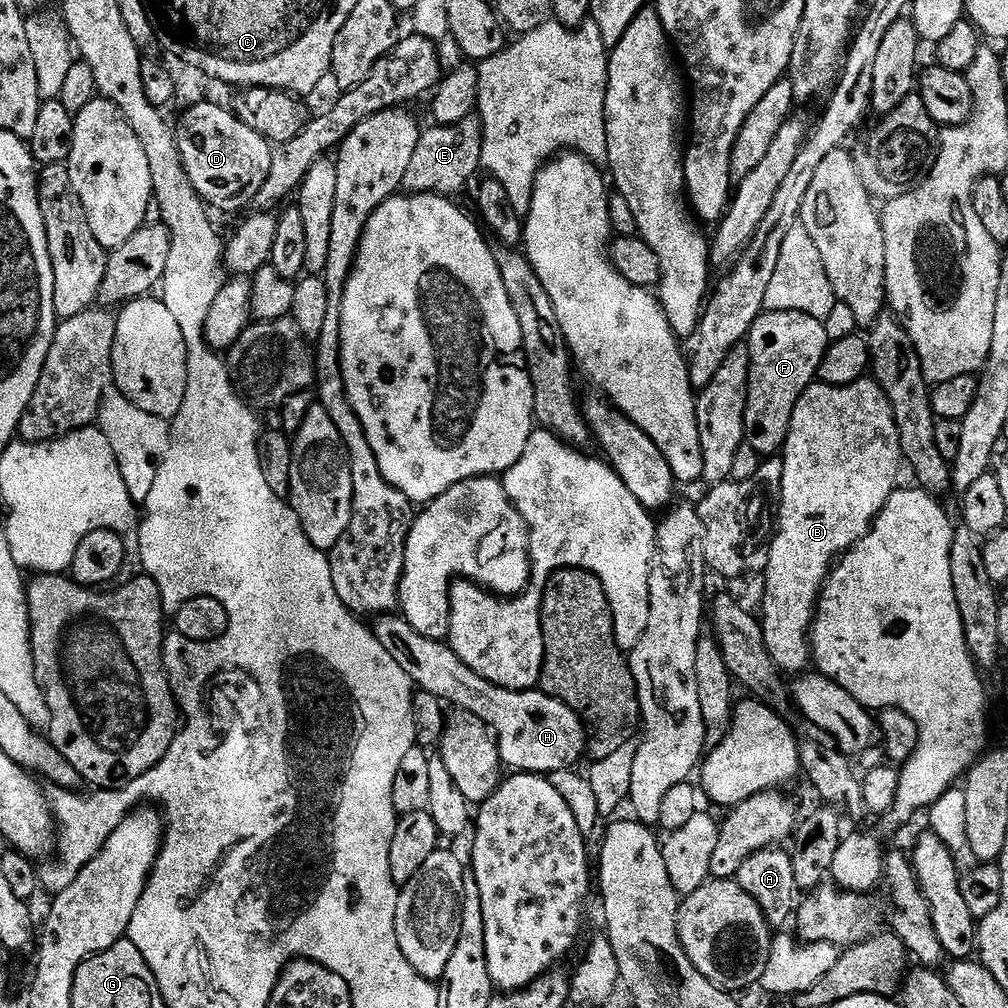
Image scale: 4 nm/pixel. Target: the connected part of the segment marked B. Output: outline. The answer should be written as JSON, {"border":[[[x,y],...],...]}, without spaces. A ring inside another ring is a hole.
{"border":[[[872,378],[855,380],[846,386],[830,386],[829,384],[813,382],[802,394],[802,398],[798,398],[798,402],[794,406],[794,414],[790,418],[790,430],[782,449],[783,456],[784,469],[780,472],[780,524],[778,520],[771,539],[772,545],[770,546],[768,566],[762,573],[762,579],[764,579],[764,616],[762,615],[762,623],[764,637],[766,638],[766,650],[770,650],[770,658],[774,658],[776,667],[784,674],[789,674],[788,672],[800,674],[810,664],[810,633],[812,622],[816,618],[816,601],[820,599],[820,591],[824,589],[824,582],[828,579],[829,572],[832,571],[836,561],[872,529],[876,516],[886,506],[890,494],[896,491],[898,487],[896,479],[900,476],[902,457],[900,454],[898,426],[896,425],[894,410],[892,409],[892,403],[888,400],[888,395],[882,391],[880,385]]]}

